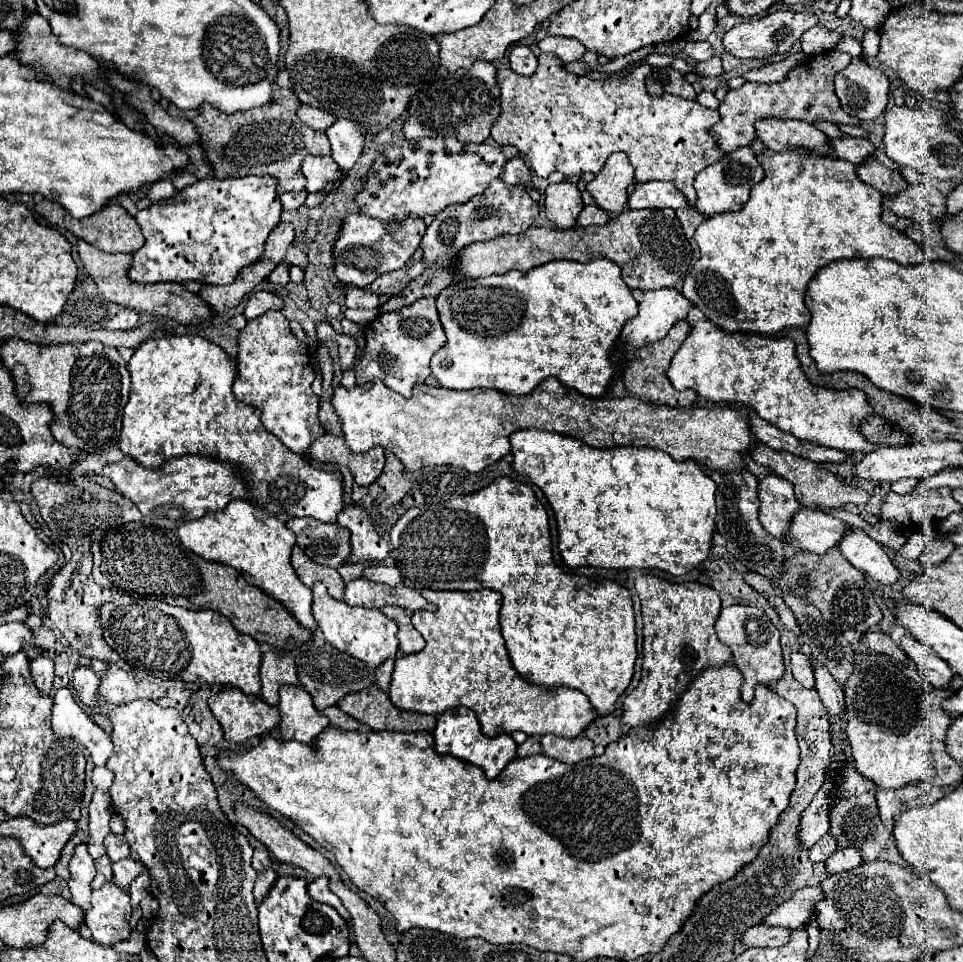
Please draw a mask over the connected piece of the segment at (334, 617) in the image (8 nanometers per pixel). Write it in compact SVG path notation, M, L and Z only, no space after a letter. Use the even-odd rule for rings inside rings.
M316 583L312 587L314 603L312 613L318 623L318 629L324 633L324 639L334 645L336 649L362 659L368 667L378 667L386 659L394 659L398 653L398 639L396 639L396 623L388 619L380 609L368 607L350 607L346 601L338 601L328 595L326 585Z

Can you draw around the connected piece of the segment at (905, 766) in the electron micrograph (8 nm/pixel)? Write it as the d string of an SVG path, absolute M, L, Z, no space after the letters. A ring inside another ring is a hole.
M856 653L854 673L844 685L846 735L856 771L884 789L900 789L912 781L930 781L936 771L930 739L910 735L924 721L922 689L904 673L904 665L878 653Z

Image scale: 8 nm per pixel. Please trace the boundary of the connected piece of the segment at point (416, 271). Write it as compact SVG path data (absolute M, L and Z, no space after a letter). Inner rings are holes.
M410 259L402 269L384 273L382 277L378 277L374 283L370 283L366 287L366 291L374 291L376 295L398 295L402 289L406 289L406 283L414 281L414 277L420 277L426 271L426 263L424 261L414 261Z

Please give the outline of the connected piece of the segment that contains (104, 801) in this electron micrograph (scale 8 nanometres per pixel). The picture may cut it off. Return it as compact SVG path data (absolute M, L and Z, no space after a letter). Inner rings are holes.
M96 789L94 791L94 797L90 801L90 841L88 841L88 851L92 855L104 855L104 837L110 833L108 829L108 821L112 817L112 805L110 805L110 795L108 791L102 791L102 789Z

